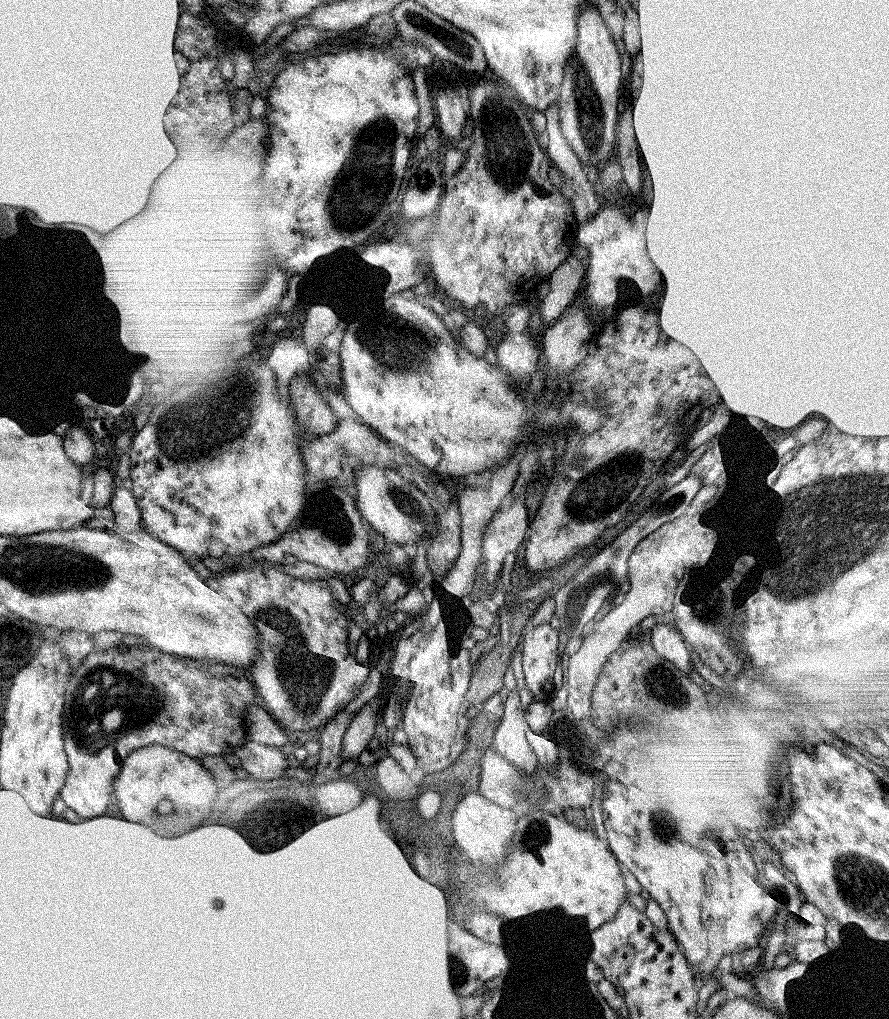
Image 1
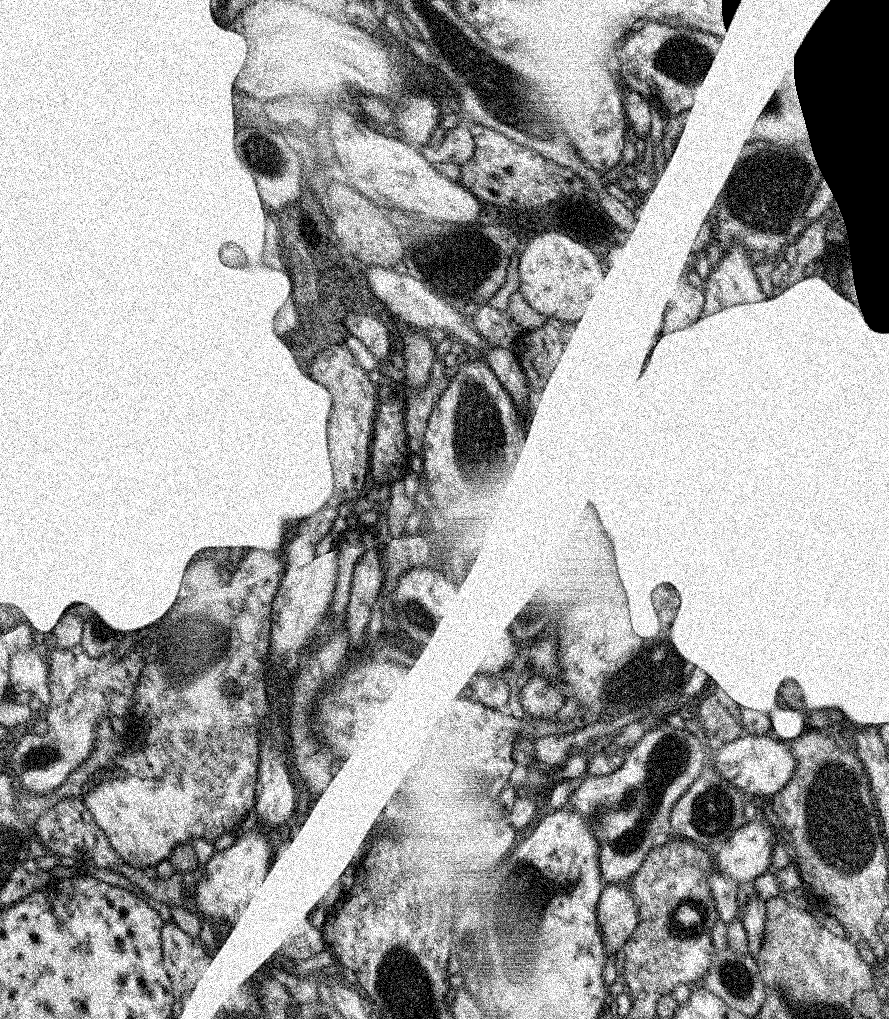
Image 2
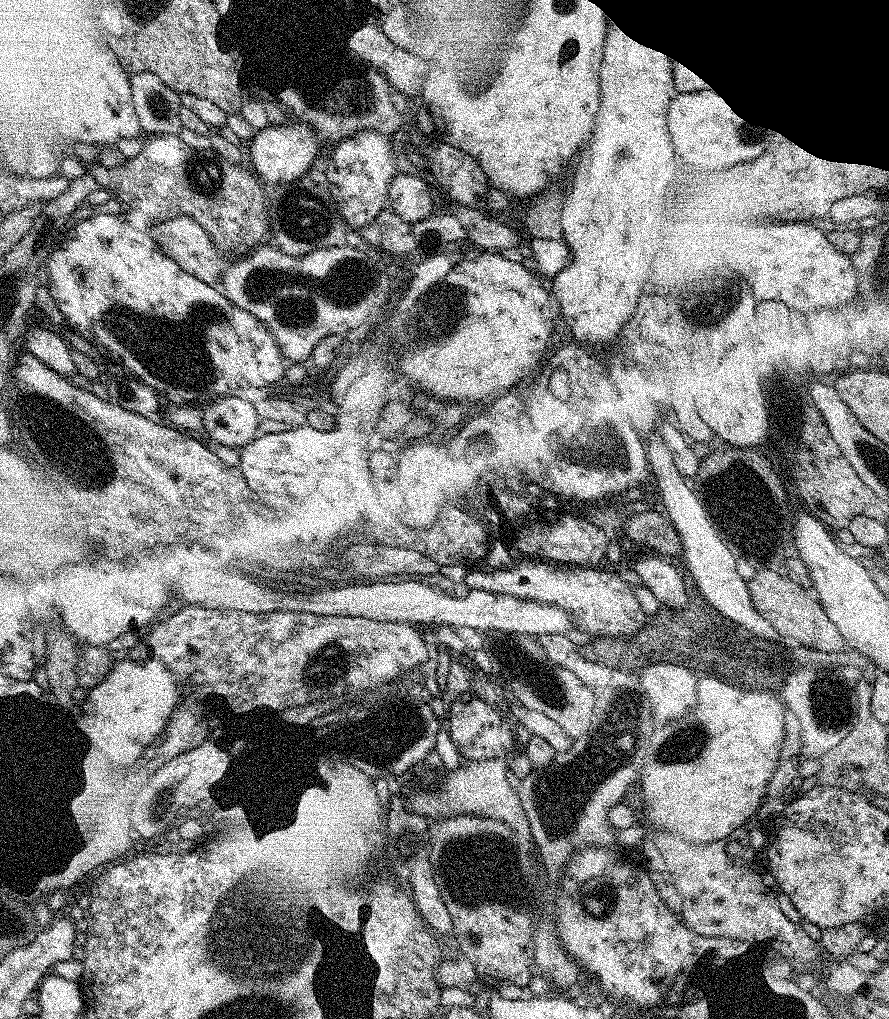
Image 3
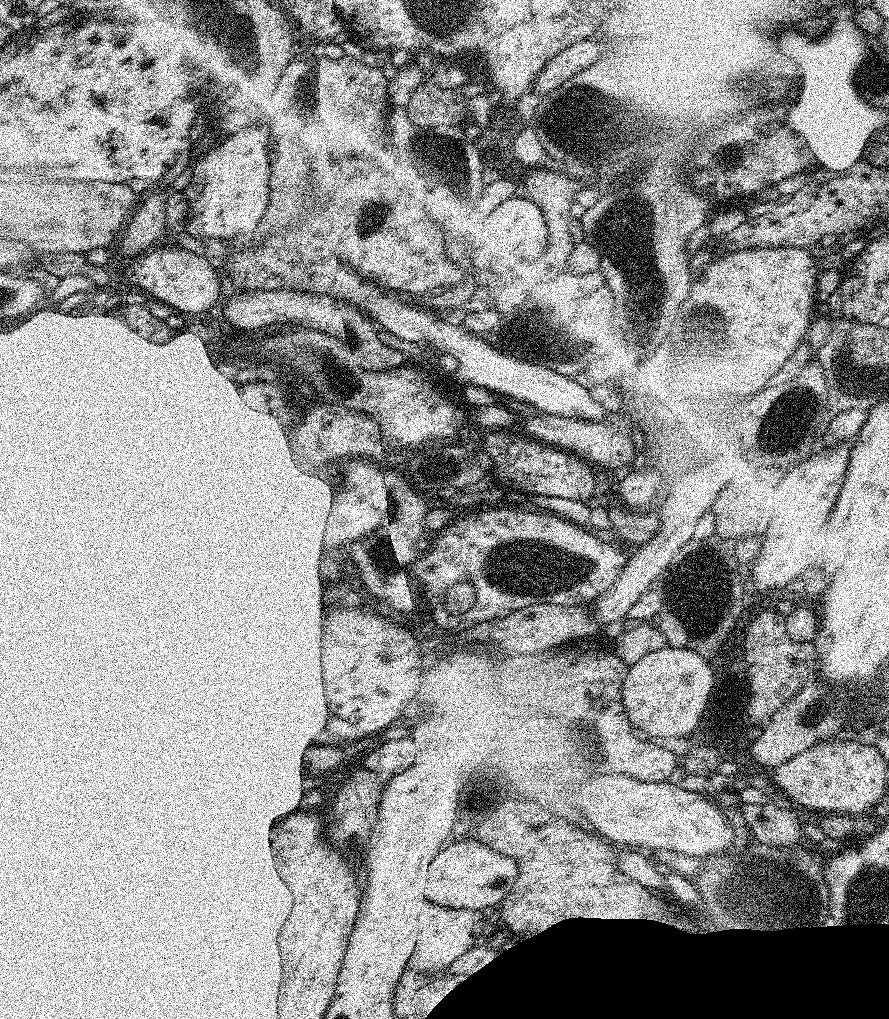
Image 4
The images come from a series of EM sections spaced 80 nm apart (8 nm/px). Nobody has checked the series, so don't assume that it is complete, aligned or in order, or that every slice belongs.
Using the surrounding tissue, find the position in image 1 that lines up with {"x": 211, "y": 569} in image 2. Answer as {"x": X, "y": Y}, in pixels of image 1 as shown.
{"x": 524, "y": 564}

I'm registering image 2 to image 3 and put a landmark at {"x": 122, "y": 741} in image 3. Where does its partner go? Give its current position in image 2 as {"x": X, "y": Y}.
{"x": 119, "y": 817}

